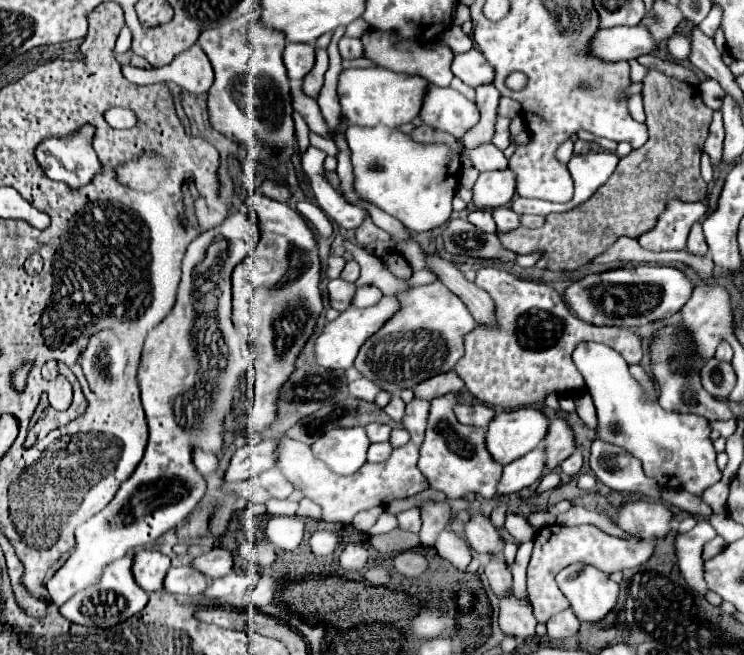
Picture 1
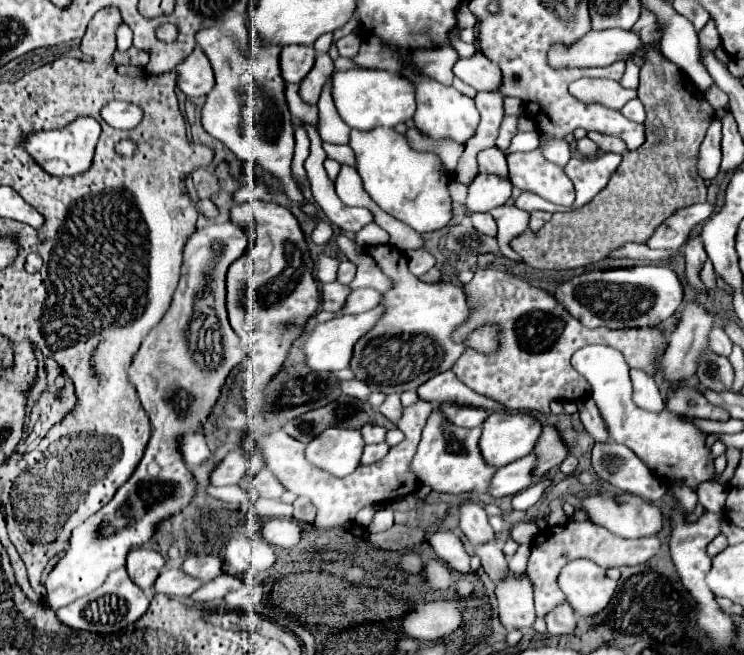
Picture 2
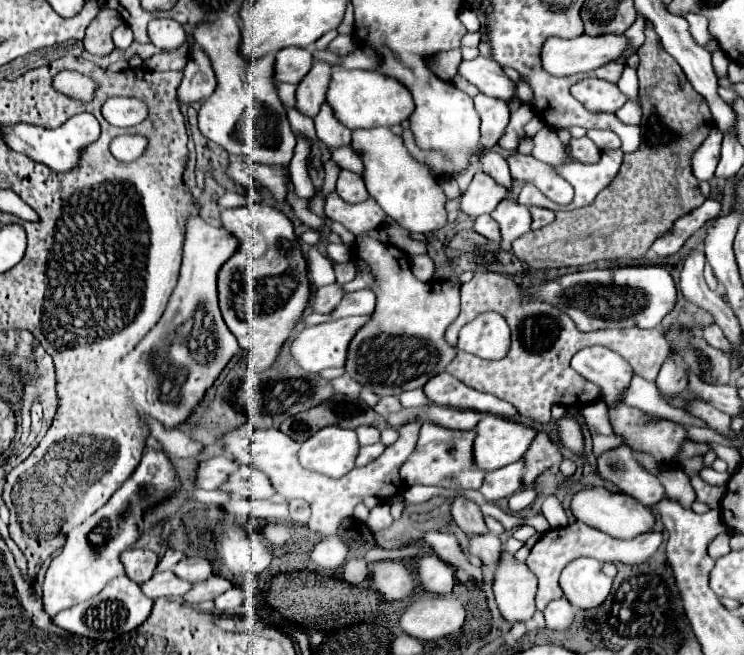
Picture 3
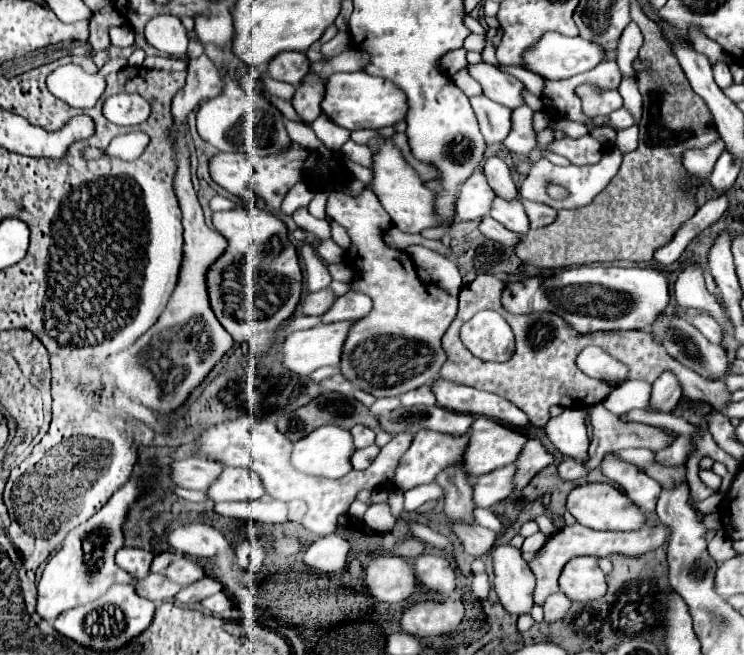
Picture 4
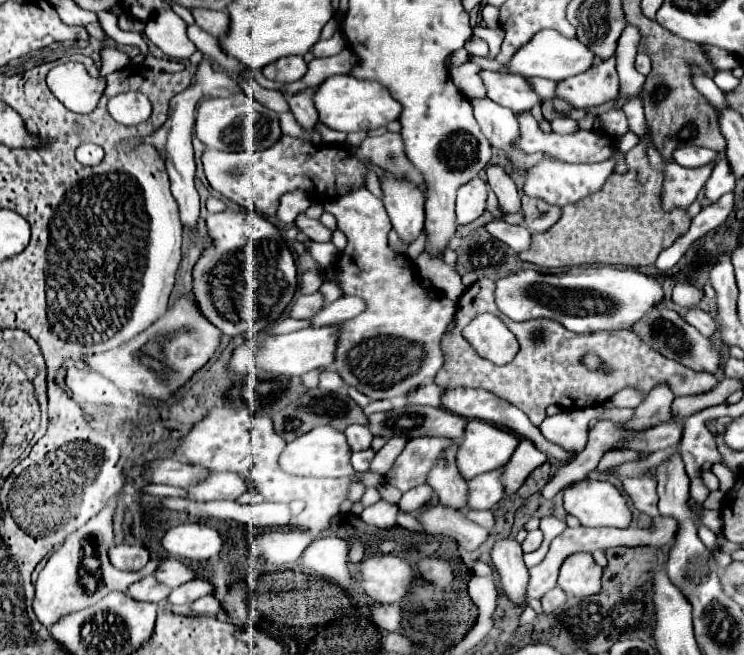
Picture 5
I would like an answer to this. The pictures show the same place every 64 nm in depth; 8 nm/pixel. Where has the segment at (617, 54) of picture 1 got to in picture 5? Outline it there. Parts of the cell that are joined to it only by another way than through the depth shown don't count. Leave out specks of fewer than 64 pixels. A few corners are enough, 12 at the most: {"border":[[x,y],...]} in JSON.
{"border":[[540,30],[508,68],[554,82],[586,72],[592,50]]}

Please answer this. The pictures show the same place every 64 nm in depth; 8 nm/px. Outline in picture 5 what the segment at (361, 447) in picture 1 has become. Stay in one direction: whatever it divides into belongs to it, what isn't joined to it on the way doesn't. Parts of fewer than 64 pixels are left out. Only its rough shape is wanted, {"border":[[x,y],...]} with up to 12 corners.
{"border":[[328,426],[296,438],[280,466],[296,476],[352,476],[344,432]]}

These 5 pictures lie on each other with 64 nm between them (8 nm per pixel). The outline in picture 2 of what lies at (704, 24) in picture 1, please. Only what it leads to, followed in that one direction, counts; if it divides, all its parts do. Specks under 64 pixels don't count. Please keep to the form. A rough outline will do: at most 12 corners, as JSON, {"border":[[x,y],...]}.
{"border":[[714,20],[698,32],[700,44],[716,50],[720,46],[720,36]]}

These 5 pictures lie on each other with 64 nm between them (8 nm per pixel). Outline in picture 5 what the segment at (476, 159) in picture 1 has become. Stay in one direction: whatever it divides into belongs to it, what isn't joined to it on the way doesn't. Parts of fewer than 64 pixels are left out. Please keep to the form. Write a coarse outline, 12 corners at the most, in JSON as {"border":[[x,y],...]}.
{"border":[[498,164],[486,168],[488,186],[504,212],[520,210],[518,188]]}

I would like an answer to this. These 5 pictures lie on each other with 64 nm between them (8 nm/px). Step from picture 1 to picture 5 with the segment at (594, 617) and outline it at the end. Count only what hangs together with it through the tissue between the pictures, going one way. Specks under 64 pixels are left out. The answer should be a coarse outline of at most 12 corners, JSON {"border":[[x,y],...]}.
{"border":[[572,554],[558,586],[576,598],[602,588],[602,568],[592,554]]}

